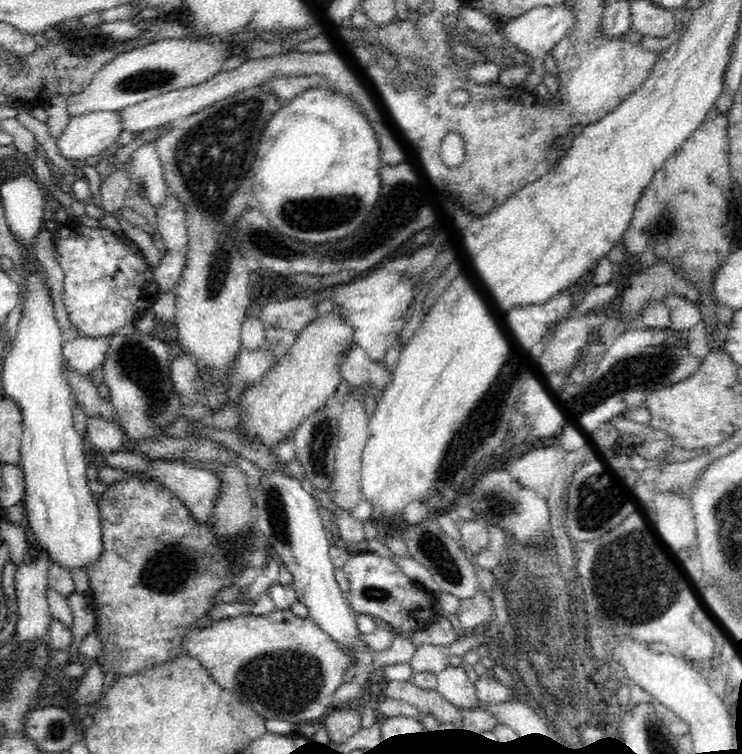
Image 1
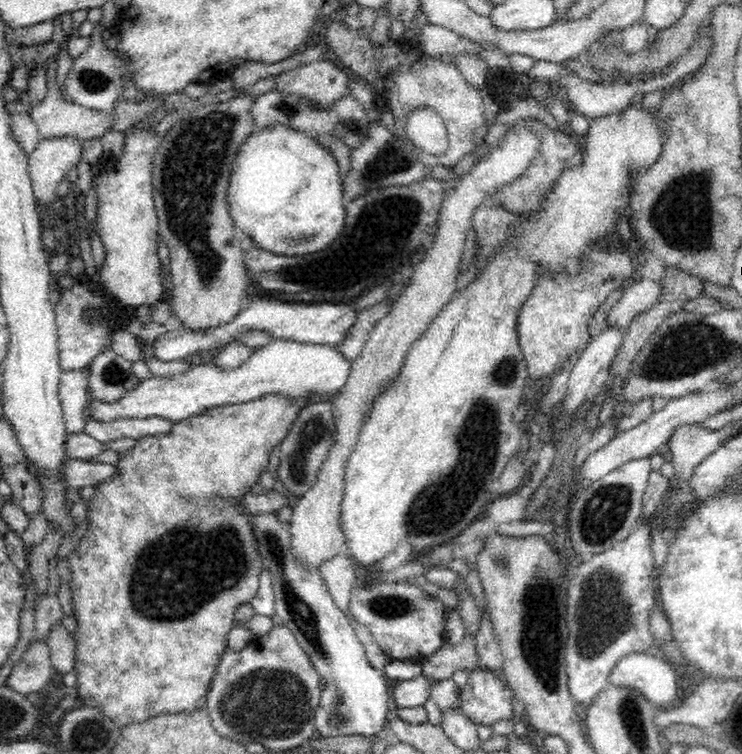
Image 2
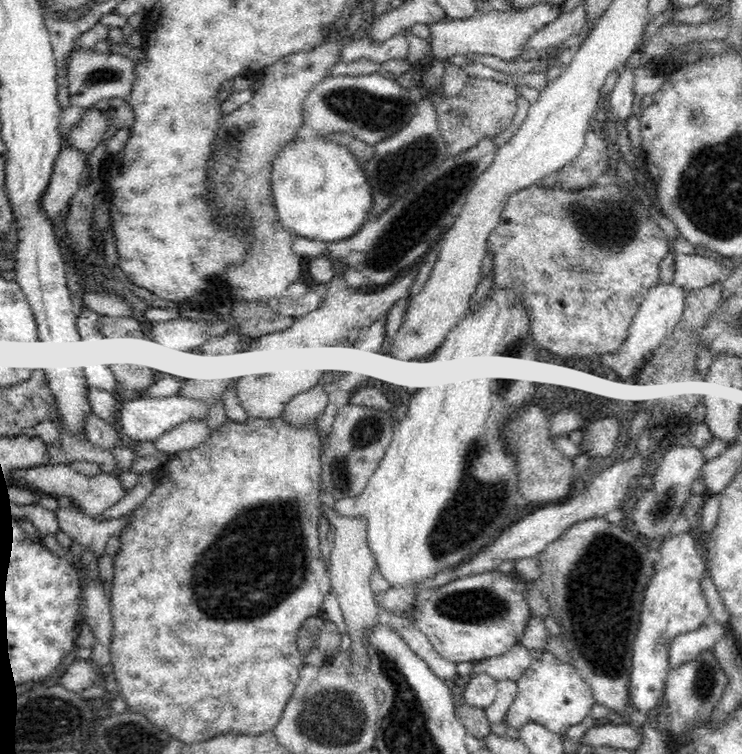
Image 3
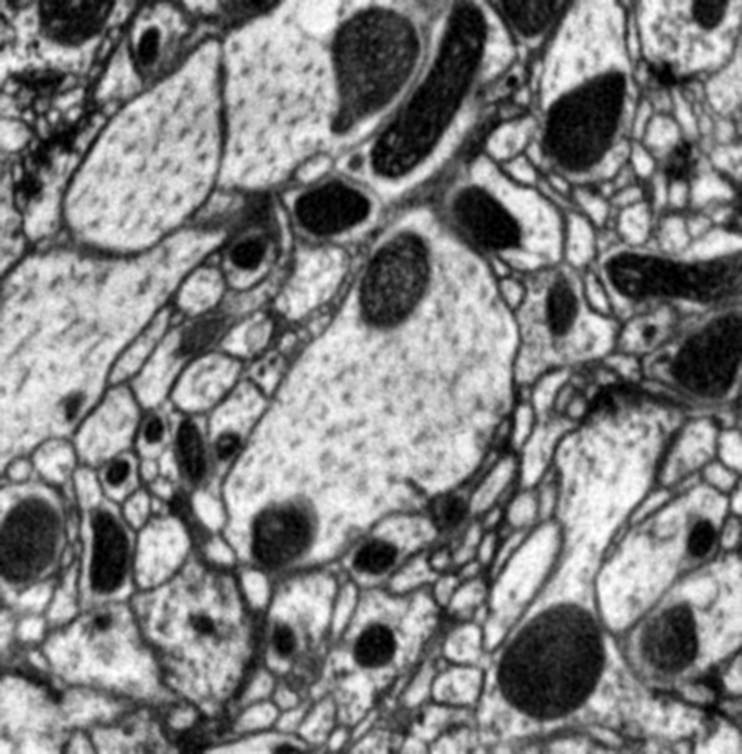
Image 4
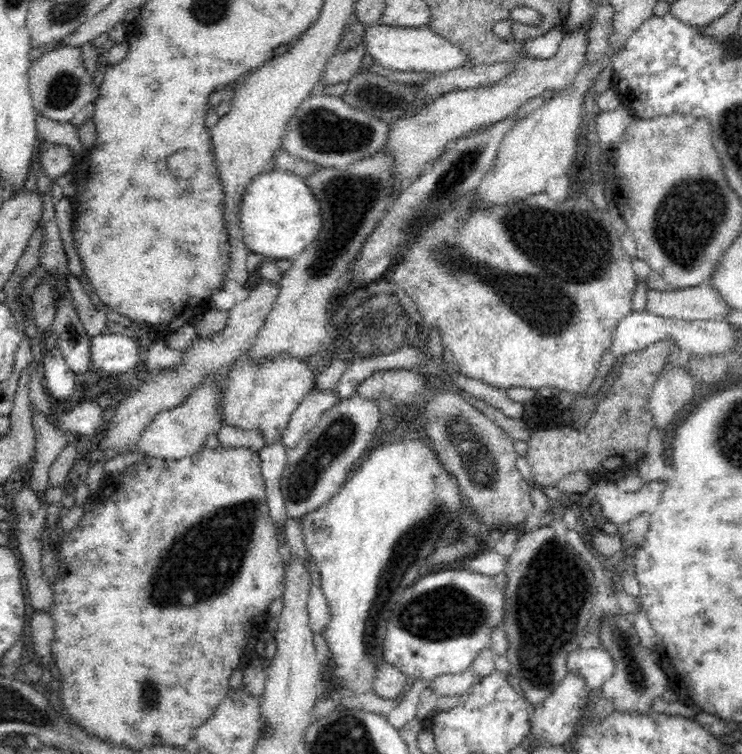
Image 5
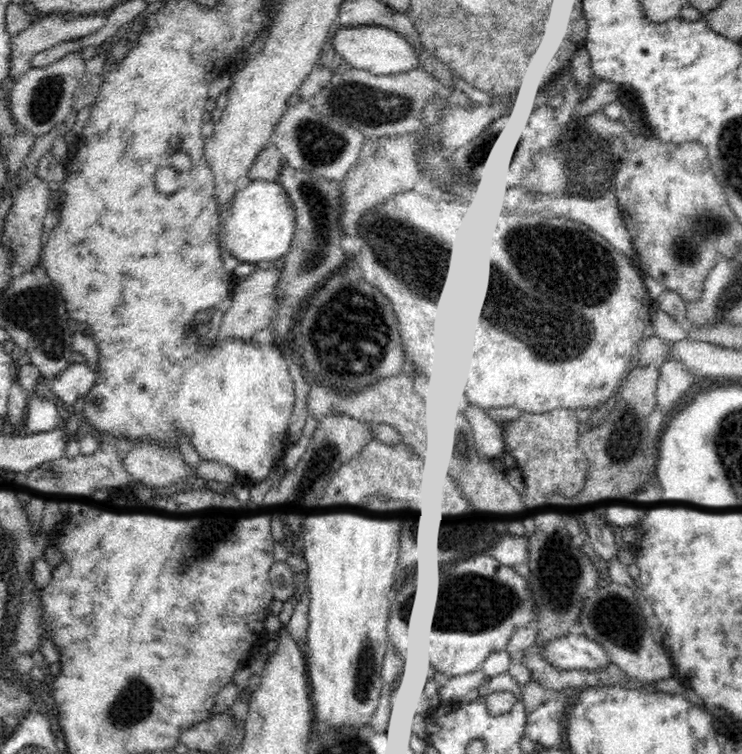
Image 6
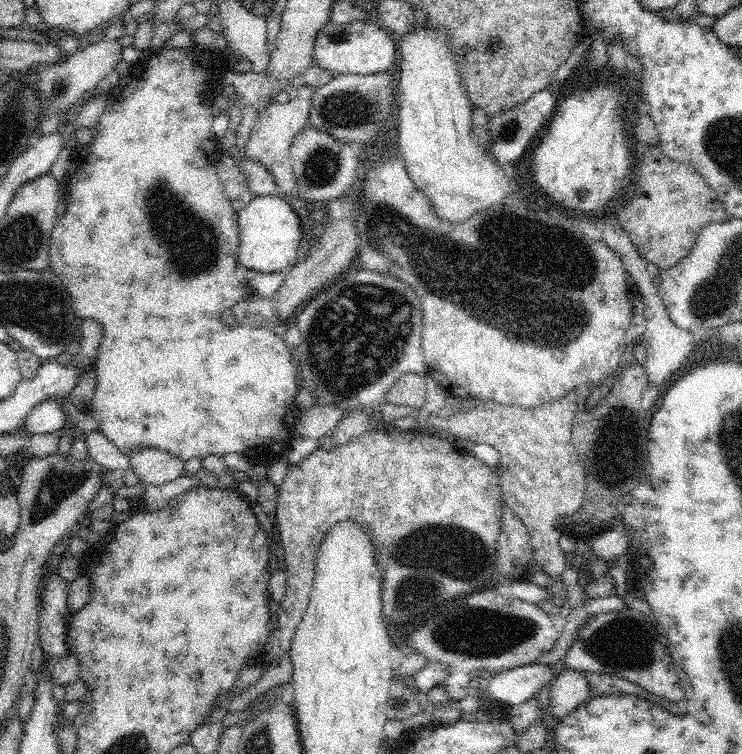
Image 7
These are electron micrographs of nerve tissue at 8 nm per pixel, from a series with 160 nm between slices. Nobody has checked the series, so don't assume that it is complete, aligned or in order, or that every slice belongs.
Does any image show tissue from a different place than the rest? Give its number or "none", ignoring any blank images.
4

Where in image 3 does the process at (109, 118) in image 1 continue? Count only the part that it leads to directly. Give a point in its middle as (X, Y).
(67, 175)

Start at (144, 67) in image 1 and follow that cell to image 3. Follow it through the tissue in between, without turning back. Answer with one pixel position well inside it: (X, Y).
(91, 77)

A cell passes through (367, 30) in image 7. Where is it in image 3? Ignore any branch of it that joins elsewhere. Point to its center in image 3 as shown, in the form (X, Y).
(502, 35)

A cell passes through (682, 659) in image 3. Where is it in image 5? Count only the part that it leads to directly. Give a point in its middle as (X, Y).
(594, 665)

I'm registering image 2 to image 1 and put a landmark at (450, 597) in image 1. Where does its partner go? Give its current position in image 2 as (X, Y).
(449, 608)

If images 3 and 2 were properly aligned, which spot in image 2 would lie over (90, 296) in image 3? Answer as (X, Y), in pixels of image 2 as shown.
(69, 319)

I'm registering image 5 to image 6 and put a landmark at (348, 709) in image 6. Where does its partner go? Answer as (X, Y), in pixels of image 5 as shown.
(352, 719)

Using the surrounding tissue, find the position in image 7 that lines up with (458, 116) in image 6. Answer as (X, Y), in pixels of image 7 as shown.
(462, 106)

